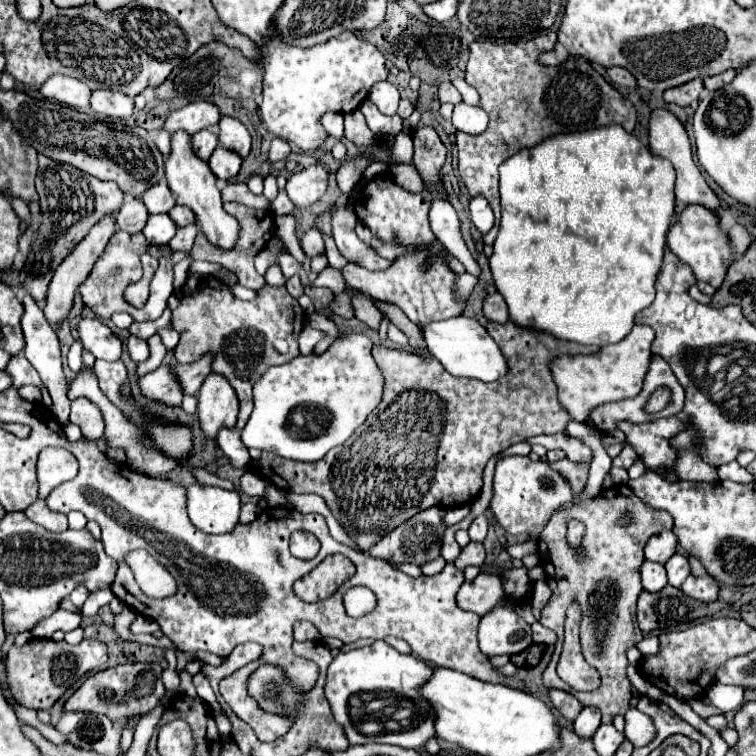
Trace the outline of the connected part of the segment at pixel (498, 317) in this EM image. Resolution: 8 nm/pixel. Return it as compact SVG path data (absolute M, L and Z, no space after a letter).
M495 292L493 296L483 298L483 314L485 314L487 322L503 324L503 322L509 320L507 318L507 304L505 304L505 300L499 292Z

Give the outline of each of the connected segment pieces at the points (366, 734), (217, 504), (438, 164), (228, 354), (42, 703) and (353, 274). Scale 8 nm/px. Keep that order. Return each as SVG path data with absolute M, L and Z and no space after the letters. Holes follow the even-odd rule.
M383 640L371 646L355 648L333 658L327 670L325 696L331 704L333 716L345 728L351 744L395 744L401 748L419 748L433 732L433 708L417 696L417 688L431 676L433 668L415 656L399 654ZM375 722L375 728L369 728Z
M191 484L187 488L187 514L189 520L207 534L221 534L233 530L239 518L241 498L235 490L219 486Z
M431 126L415 128L413 132L415 132L415 168L419 170L421 180L431 192L437 192L443 200L449 200L443 180L439 178L439 172L447 158L447 148L443 146L439 134Z
M189 272L181 304L173 310L173 328L181 336L175 348L179 364L193 364L203 356L211 356L211 372L229 380L239 398L237 430L241 430L253 410L253 384L271 366L285 364L299 354L297 338L305 328L305 312L285 288L263 286L253 302L243 302L217 276Z
M31 638L21 648L11 646L5 658L7 678L15 700L33 710L49 710L79 676L95 670L103 662L107 662L105 644L99 640L95 644L89 638L83 638L77 646L71 646L65 640L55 642L51 638Z
M419 250L415 254L407 254L407 256L397 258L393 262L393 266L383 270L383 272L369 272L369 270L363 270L355 264L347 264L341 272L343 272L347 286L357 288L363 294L367 292L371 298L377 298L377 300L393 300L393 304L397 304L407 314L407 318L413 324L417 324L419 330L423 330L429 322L447 320L451 316L457 316L465 308L465 304L457 304L453 298L455 274L443 264L443 254L431 254L427 250ZM429 258L433 260L433 266L427 272L427 270L423 270L423 262Z

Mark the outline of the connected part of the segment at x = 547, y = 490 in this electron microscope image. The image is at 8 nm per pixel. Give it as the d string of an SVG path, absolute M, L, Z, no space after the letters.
M505 456L497 460L493 476L493 500L489 508L509 534L519 536L541 530L551 512L571 500L573 492L569 492L569 484L565 484L565 480L561 480L561 476L557 476L547 462L531 462L527 456Z

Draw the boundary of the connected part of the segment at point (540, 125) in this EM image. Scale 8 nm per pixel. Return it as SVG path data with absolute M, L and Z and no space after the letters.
M545 32L537 38L527 41L507 41L502 44L496 42L473 42L469 46L469 62L467 62L467 74L465 80L475 86L481 94L481 108L489 114L489 126L479 136L469 134L455 134L457 136L457 150L459 150L459 174L461 180L469 190L475 190L475 194L483 194L491 208L493 208L495 223L492 229L483 237L484 244L493 245L496 240L500 220L501 205L499 196L499 164L519 152L521 148L531 148L549 136L555 134L567 134L567 132L583 132L587 128L601 128L607 124L619 124L625 132L633 132L635 126L635 108L629 100L625 100L595 68L589 64L589 60L581 56L569 56L559 66L545 66L539 62L539 56L543 52L551 52L557 42L555 32Z

